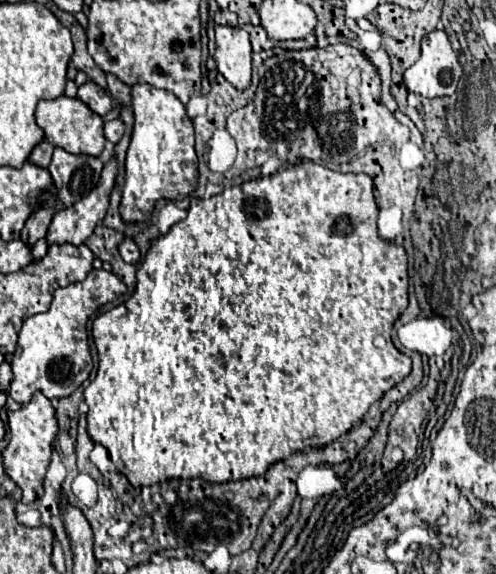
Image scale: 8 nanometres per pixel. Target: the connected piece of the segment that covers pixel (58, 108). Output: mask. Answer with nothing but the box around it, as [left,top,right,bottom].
[37,95,105,155]

